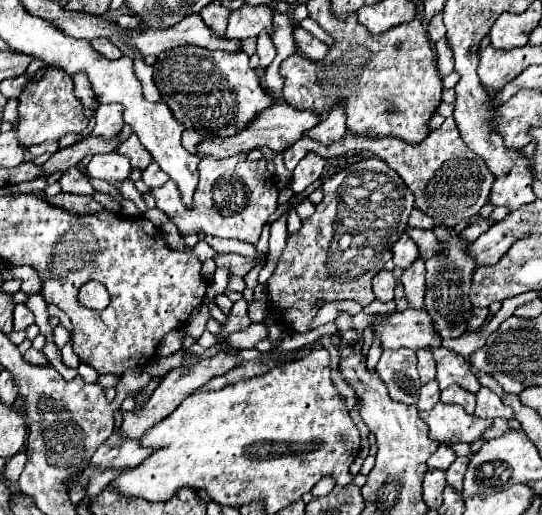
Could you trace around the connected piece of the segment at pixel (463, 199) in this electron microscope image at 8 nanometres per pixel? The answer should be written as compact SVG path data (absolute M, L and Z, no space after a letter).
M453 117L445 119L445 123L439 129L431 131L427 135L427 139L417 145L405 143L397 137L365 137L365 135L355 135L355 133L347 131L341 141L335 141L331 145L323 145L311 137L303 137L297 143L293 143L291 147L283 149L281 155L283 155L285 167L289 171L293 171L307 153L315 153L323 159L331 159L331 157L339 157L339 155L345 155L347 151L355 151L355 149L371 151L373 155L383 159L405 181L405 185L415 195L415 205L421 211L425 211L425 215L435 219L437 237L443 235L445 227L455 227L463 219L477 215L479 209L487 203L493 175L489 175L485 161L477 159L477 155L473 155L473 151L469 151L465 147Z

